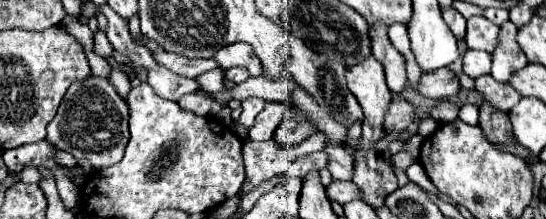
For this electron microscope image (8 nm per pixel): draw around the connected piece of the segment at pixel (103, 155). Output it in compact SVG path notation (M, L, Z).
M89 75L81 81L75 81L67 89L57 115L47 125L47 141L71 153L77 163L81 163L85 173L93 173L101 167L109 167L115 165L115 161L121 161L129 141L127 119L127 103L119 97L117 89L107 79Z

